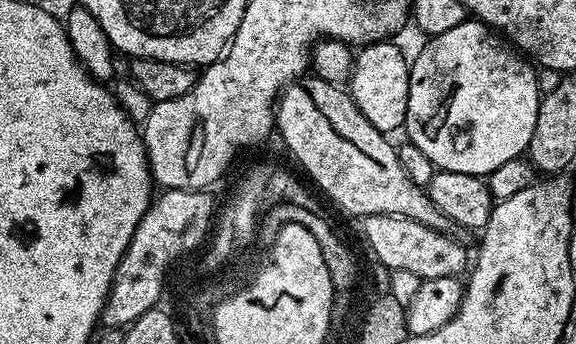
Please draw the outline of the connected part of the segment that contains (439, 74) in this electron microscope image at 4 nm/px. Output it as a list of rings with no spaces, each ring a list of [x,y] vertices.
[[[468,17],[464,22],[455,25],[454,29],[449,29],[444,33],[438,33],[427,40],[428,44],[417,53],[416,59],[411,60],[408,76],[410,77],[410,97],[406,105],[406,117],[402,128],[407,142],[412,143],[432,162],[433,168],[442,171],[453,171],[454,173],[466,173],[467,175],[479,175],[487,177],[492,174],[498,165],[503,165],[505,161],[521,158],[527,152],[530,141],[534,135],[534,125],[538,121],[538,109],[542,94],[536,84],[536,71],[533,64],[527,58],[521,57],[515,50],[507,51],[498,40],[492,36],[493,28],[487,23],[481,23],[475,17]]]

